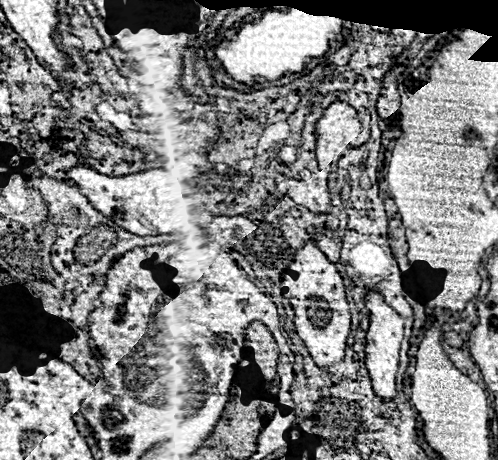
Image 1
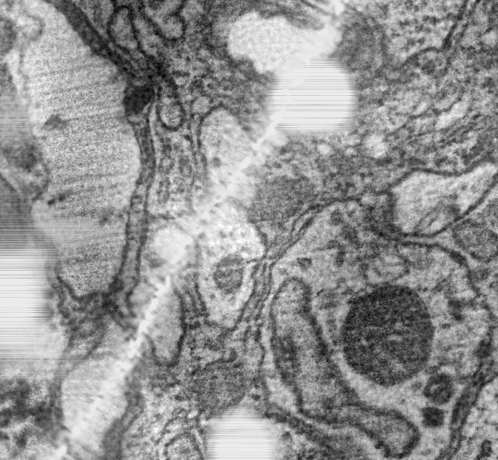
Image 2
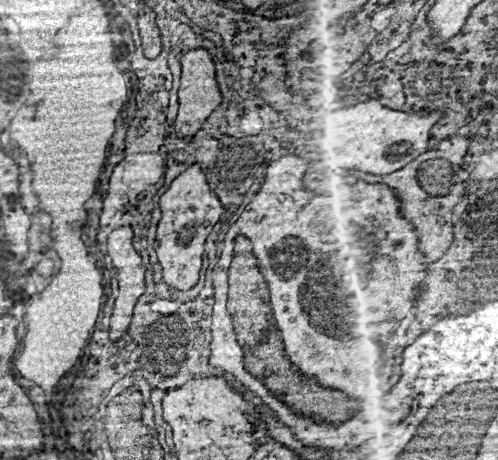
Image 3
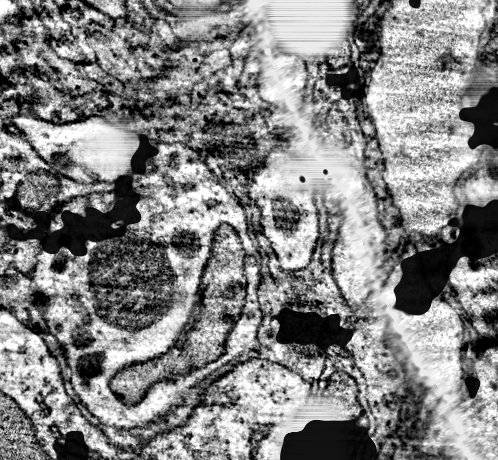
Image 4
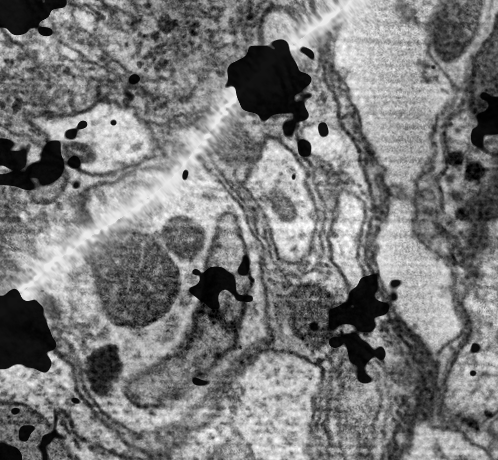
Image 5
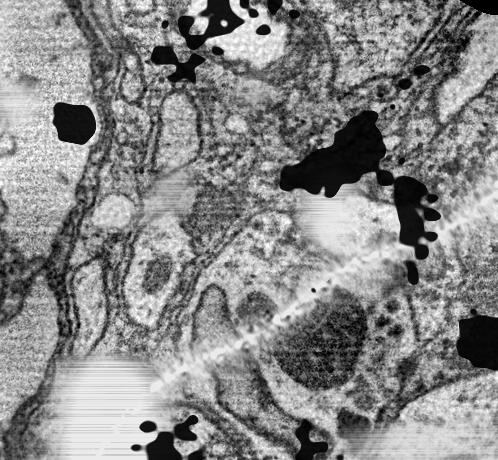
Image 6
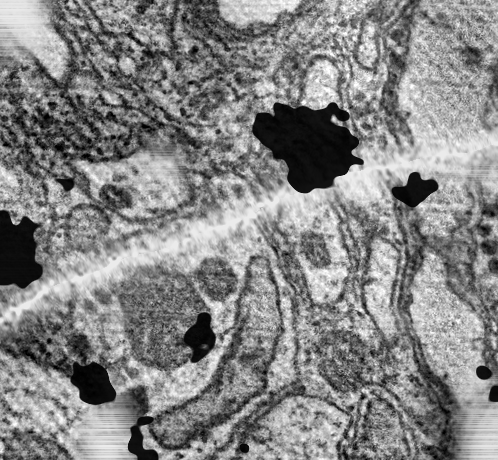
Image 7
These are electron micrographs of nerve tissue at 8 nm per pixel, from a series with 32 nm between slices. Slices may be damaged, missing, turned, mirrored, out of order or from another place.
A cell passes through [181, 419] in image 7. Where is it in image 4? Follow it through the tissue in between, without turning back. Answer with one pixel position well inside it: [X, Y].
[222, 287]

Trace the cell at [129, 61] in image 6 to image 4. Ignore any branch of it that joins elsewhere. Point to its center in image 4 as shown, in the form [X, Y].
[337, 53]

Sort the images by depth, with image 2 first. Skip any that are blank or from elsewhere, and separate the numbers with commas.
2, 1, 4, 6, 7, 5, 3

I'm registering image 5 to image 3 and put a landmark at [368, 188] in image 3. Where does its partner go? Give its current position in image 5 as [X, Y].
[114, 188]

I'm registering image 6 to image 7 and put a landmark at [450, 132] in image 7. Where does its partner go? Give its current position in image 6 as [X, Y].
[48, 159]

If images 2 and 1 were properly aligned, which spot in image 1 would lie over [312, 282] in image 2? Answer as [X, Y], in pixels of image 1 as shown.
[235, 323]

